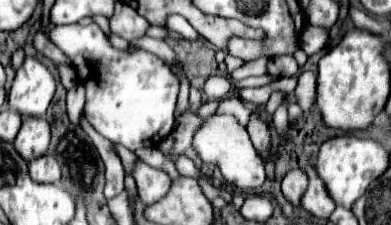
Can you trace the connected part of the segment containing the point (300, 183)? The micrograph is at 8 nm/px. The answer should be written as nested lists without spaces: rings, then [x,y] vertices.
[[[291,170],[281,182],[281,192],[283,196],[297,208],[301,204],[301,196],[307,190],[307,174],[303,170]]]

